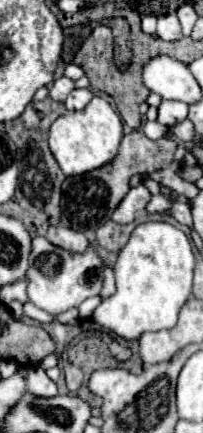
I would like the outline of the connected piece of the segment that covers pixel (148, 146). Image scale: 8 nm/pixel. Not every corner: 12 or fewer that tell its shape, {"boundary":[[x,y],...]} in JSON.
{"boundary":[[140,130],[118,156],[62,184],[60,224],[92,234],[130,190],[134,174],[174,162],[172,138]]}

